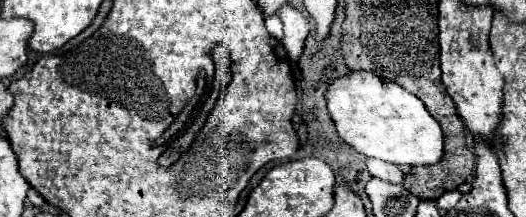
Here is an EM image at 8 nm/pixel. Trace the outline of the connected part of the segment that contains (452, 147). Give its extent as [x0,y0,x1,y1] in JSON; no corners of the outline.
[402,112,474,200]

